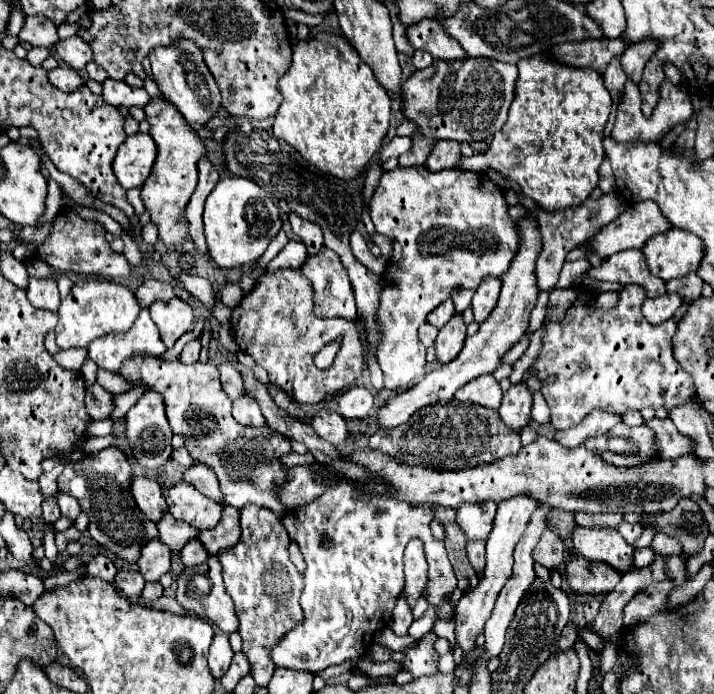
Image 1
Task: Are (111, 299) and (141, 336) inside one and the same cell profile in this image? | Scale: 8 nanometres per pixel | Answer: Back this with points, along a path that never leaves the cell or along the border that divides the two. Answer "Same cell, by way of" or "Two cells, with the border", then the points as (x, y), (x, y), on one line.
Two cells, with the border (87, 348), (98, 337), (115, 332), (128, 332), (138, 318), (141, 308)

